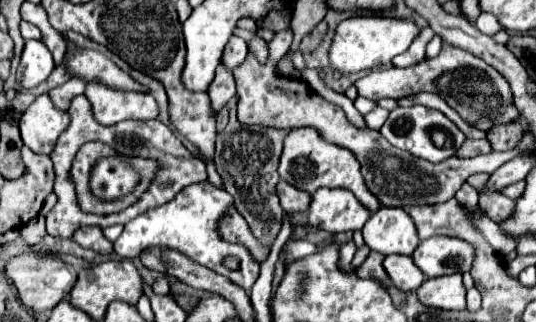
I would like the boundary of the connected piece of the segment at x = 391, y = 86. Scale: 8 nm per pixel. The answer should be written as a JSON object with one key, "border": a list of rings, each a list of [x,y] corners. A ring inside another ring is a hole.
{"border":[[[447,43],[435,59],[423,59],[421,63],[405,69],[391,67],[370,72],[369,75],[355,81],[355,87],[361,97],[373,101],[383,98],[401,99],[419,91],[437,93],[447,101],[449,107],[453,107],[463,117],[463,121],[485,133],[491,131],[495,125],[507,125],[519,119],[519,111],[513,103],[513,93],[507,79],[501,73],[497,73],[491,65],[487,65],[483,59],[463,49],[455,49]]]}

